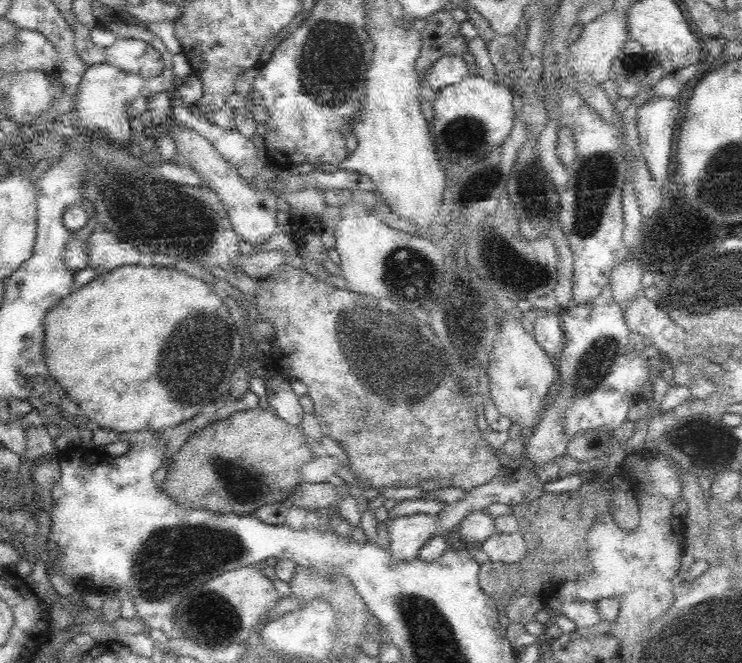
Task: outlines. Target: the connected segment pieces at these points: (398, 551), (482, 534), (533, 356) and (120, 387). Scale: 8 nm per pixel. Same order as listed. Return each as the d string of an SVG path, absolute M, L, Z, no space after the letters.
M424 512L388 520L390 557L398 563L418 559L420 549L436 536L436 528L438 528L438 515Z
M474 511L468 513L466 518L458 526L457 538L464 545L483 543L494 534L495 518L488 511Z
M512 316L512 320L500 322L499 334L494 342L494 349L490 354L490 366L488 366L488 377L490 380L491 398L498 409L498 413L503 417L508 417L511 424L518 424L520 428L532 433L530 428L534 428L542 418L542 413L548 408L544 403L548 388L558 380L558 370L554 368L552 360L546 352L538 345L530 330L524 329L519 319Z
M139 264L124 265L110 272L96 275L94 280L75 288L72 294L66 295L56 306L52 306L46 312L43 322L45 364L53 379L64 389L65 395L80 406L81 415L90 419L91 426L119 433L140 432L140 430L157 433L165 428L184 423L186 420L192 420L194 416L210 409L215 402L222 400L233 386L236 374L241 368L244 344L238 330L234 330L234 320L226 306L211 284L184 270L160 268L160 266L144 268Z

